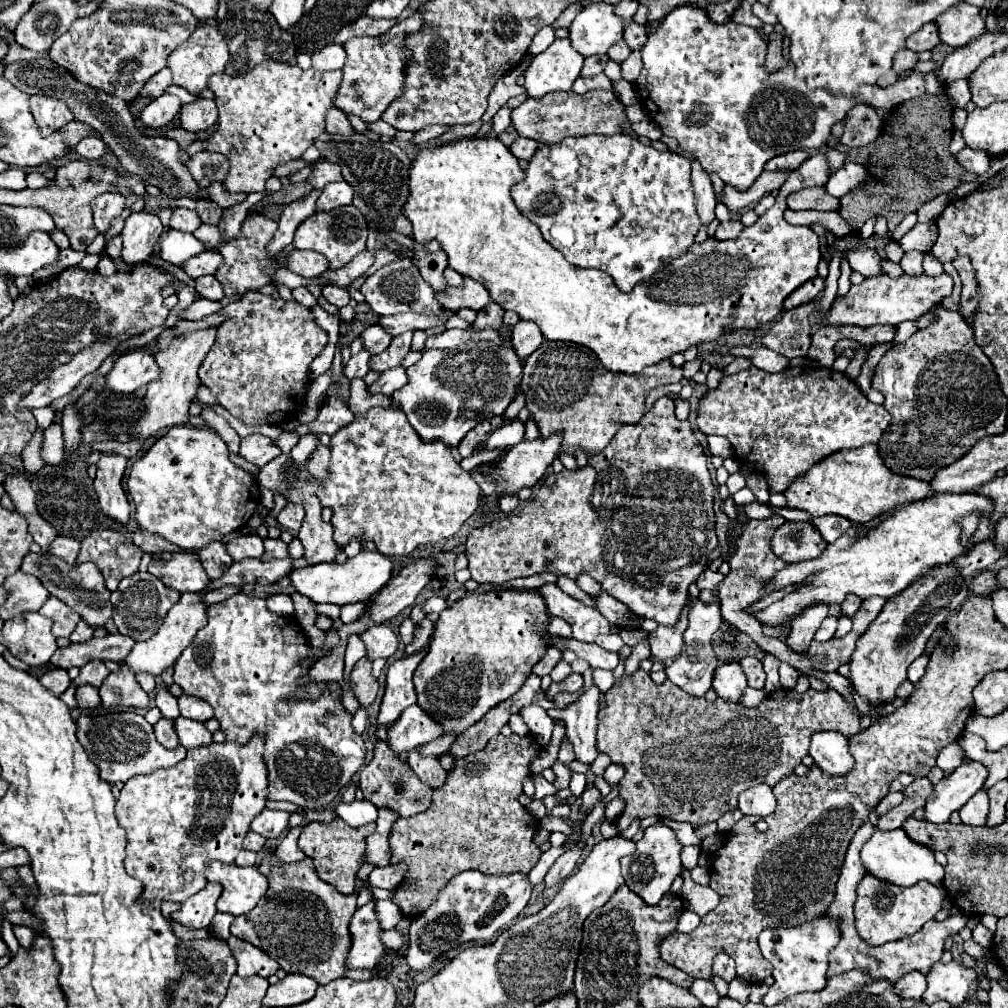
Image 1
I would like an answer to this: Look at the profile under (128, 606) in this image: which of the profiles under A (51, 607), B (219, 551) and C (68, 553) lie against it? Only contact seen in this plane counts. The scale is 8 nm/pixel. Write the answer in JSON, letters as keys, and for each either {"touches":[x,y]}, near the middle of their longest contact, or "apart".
{"A":"apart","B":"apart","C":"apart"}

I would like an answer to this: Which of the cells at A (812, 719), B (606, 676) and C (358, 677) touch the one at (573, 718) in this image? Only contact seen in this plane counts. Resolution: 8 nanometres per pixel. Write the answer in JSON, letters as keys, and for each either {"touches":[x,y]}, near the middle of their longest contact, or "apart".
{"A":{"touches":[596,732]},"B":{"touches":[597,688]},"C":"apart"}

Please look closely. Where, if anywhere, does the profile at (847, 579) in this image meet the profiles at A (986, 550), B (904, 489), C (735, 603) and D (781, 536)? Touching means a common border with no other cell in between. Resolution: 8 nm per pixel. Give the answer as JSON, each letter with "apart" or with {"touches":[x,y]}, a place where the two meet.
{"A":{"touches":[971,546]},"B":{"touches":[923,498]},"C":{"touches":[774,576]},"D":{"touches":[809,559]}}

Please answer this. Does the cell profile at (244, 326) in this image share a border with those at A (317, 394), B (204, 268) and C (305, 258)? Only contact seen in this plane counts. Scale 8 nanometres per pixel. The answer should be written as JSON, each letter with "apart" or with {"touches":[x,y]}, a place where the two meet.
{"A":{"touches":[305,394]},"B":"apart","C":"apart"}

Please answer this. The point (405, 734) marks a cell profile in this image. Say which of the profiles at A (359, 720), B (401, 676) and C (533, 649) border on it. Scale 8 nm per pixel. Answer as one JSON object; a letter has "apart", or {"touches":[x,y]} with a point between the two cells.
{"A":"apart","B":{"touches":[401,713]},"C":{"touches":[430,717]}}

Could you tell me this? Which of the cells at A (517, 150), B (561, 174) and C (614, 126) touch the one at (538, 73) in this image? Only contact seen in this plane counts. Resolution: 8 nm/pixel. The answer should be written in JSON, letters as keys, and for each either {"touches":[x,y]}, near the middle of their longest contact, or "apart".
{"A":"apart","B":"apart","C":{"touches":[549,93]}}

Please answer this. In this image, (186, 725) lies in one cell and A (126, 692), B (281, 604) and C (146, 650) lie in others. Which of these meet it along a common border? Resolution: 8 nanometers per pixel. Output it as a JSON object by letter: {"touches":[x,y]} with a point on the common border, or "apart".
{"A":"apart","B":"apart","C":"apart"}

